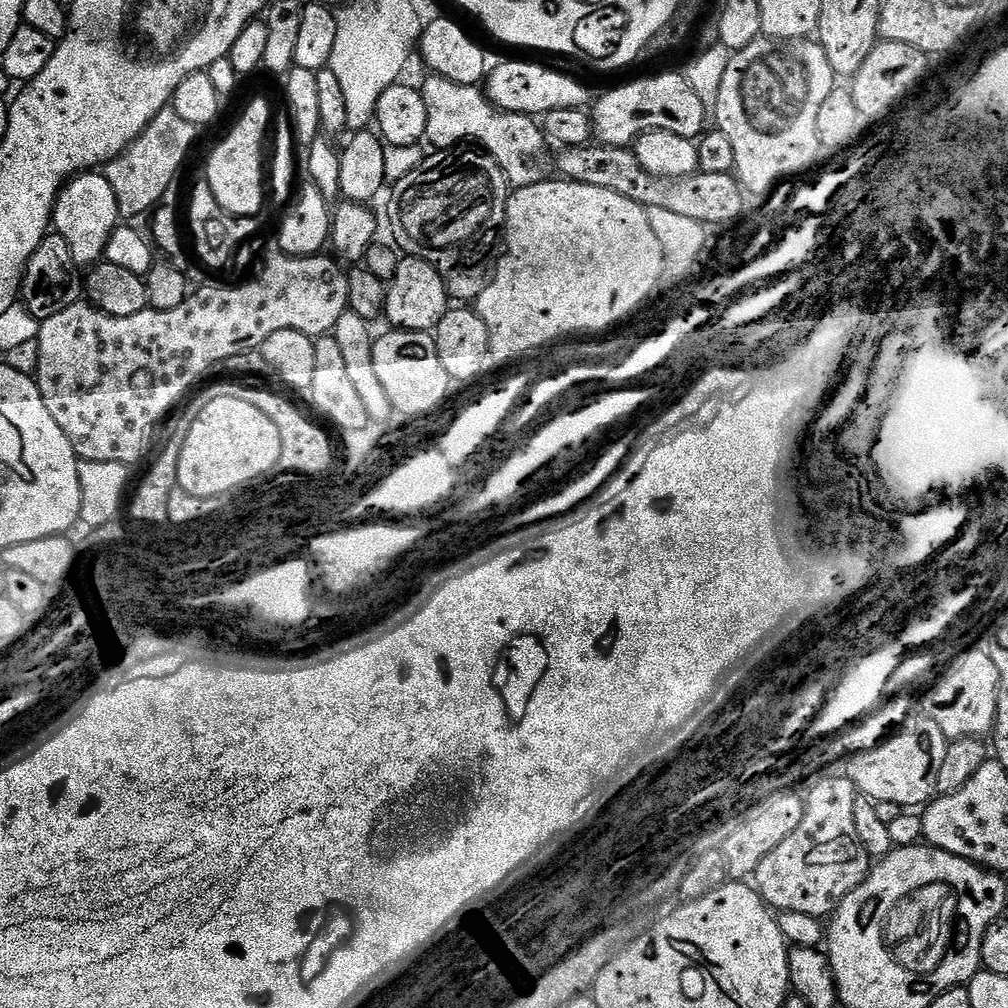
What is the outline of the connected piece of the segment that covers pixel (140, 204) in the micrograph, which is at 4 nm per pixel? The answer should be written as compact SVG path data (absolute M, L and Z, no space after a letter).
M166 107L152 119L152 125L121 156L115 156L103 165L102 174L114 190L114 198L118 202L121 217L140 216L148 211L151 213L164 197L169 195L171 188L168 187L175 182L176 175L179 174L180 167L188 156L188 151L196 144L196 132L198 132L197 125L186 122L186 118L178 118L173 108Z

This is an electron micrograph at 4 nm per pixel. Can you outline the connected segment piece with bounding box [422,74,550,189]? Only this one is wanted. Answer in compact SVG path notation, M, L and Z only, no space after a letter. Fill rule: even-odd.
M432 74L427 77L429 80L422 84L422 91L424 94L424 101L426 102L426 112L428 114L428 135L427 139L432 140L432 144L436 148L452 148L455 149L457 146L455 144L460 144L463 140L477 140L479 147L487 151L489 156L493 156L497 162L502 166L502 170L508 176L509 185L513 189L525 188L526 186L534 186L535 184L540 184L543 180L549 179L550 172L548 172L548 164L544 161L544 140L546 141L546 132L543 127L533 117L528 116L525 112L507 112L502 110L498 105L496 105L493 100L488 97L487 91L483 87L477 86L475 84L459 84L458 82L450 82L446 78Z

